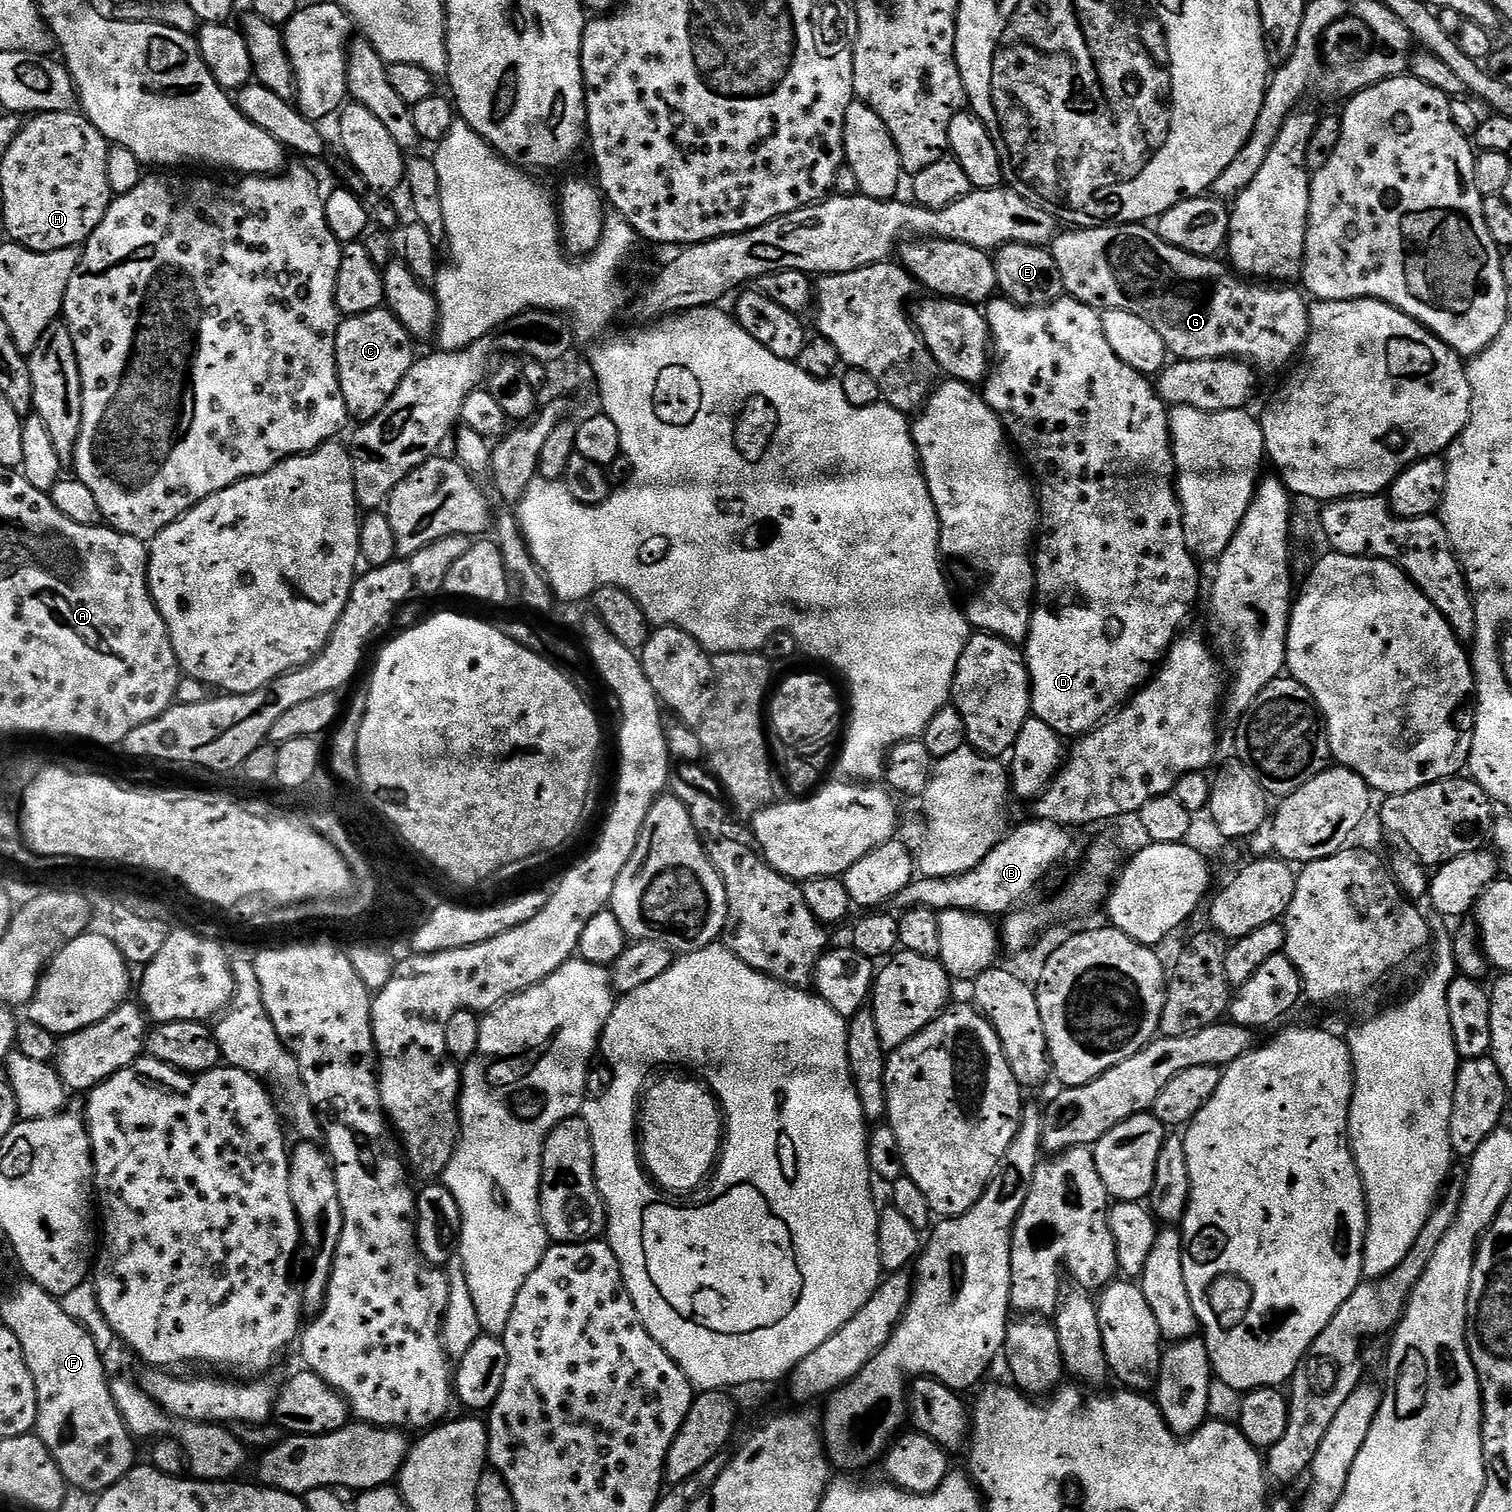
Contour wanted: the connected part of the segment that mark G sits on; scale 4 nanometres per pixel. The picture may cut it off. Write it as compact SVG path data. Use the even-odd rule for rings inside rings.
M1109 224L1102 228L1073 227L1071 230L1064 231L1061 231L1053 239L1050 251L1054 262L1058 262L1059 272L1062 273L1065 293L1071 299L1097 310L1126 310L1130 314L1138 314L1138 318L1146 318L1146 322L1150 322L1150 326L1154 326L1154 330L1158 330L1162 342L1166 342L1169 353L1176 360L1226 360L1235 358L1240 362L1251 362L1255 371L1263 374L1263 372L1280 372L1288 363L1291 365L1301 355L1304 343L1308 340L1308 309L1310 304L1299 291L1296 293L1292 286L1273 286L1268 282L1253 282L1251 279L1230 270L1227 263L1224 263L1225 265L1219 264L1219 259L1195 256L1186 250L1178 250L1174 246L1170 246L1170 242L1166 242L1156 231L1144 224Z

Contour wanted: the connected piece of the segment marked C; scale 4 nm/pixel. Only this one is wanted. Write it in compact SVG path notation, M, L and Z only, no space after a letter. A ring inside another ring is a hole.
M387 307L341 319L336 332L336 369L342 398L353 421L372 420L382 414L382 406L394 398L394 390L402 386L402 378L412 369L412 344L413 336Z

